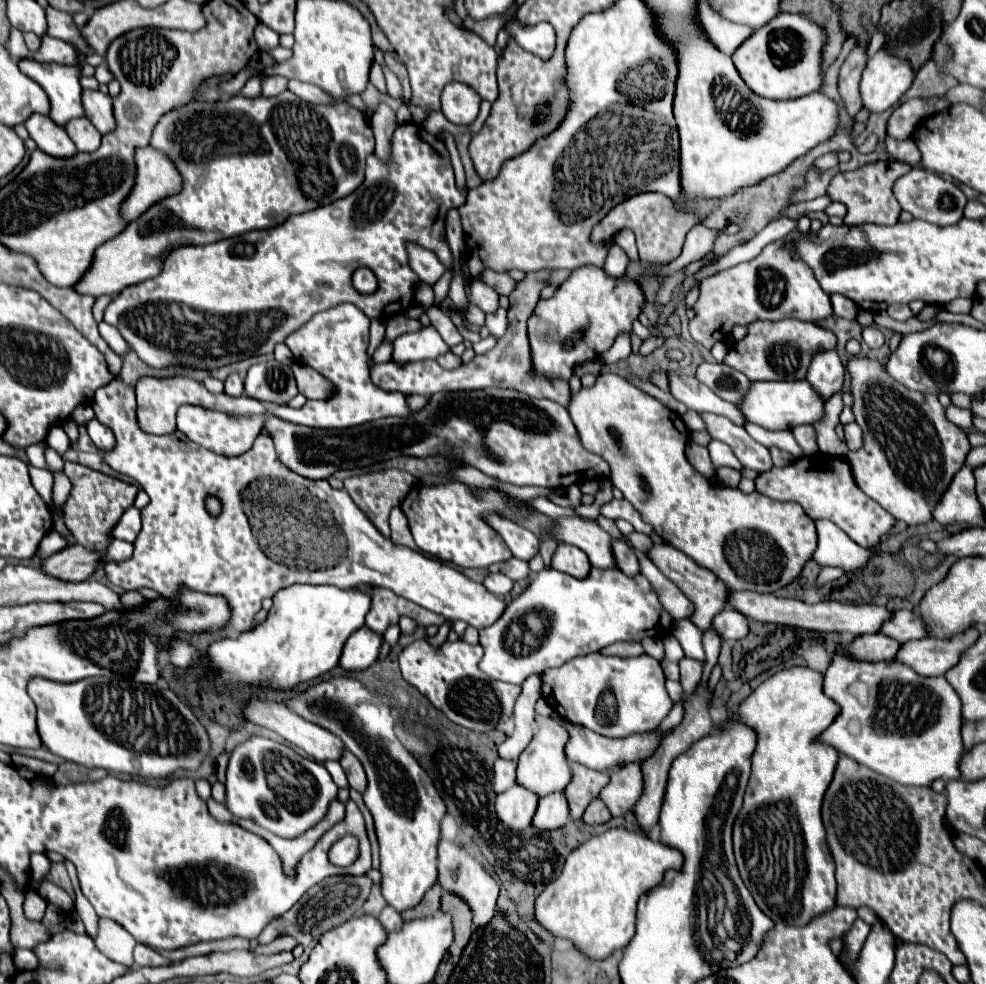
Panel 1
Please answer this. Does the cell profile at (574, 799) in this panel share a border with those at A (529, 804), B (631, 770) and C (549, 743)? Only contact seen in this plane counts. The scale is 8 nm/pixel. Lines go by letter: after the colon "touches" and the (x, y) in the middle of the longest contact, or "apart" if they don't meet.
A: apart
B: touches (603, 787)
C: touches (571, 776)

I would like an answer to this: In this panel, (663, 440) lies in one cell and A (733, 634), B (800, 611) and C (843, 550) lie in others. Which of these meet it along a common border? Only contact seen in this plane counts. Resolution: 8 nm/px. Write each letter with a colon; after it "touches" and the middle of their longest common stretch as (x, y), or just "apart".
A: apart
B: touches (752, 590)
C: touches (816, 540)

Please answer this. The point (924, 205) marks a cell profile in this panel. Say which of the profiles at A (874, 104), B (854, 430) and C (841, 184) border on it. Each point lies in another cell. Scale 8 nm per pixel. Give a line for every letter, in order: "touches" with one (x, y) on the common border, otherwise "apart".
A: apart
B: apart
C: touches (893, 187)

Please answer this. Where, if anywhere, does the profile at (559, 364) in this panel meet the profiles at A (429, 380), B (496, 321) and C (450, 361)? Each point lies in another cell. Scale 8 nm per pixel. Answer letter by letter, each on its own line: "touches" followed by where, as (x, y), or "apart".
A: touches (529, 350)
B: apart
C: apart

